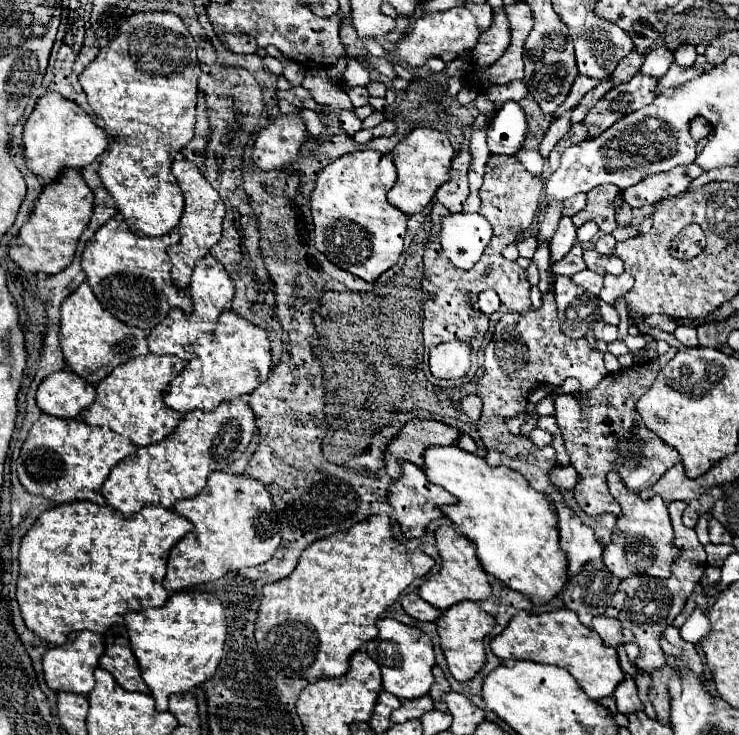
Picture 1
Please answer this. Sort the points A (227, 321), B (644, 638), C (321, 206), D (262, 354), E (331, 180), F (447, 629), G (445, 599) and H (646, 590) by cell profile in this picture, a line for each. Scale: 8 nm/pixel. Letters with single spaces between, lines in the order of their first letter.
A D
B H
C E
F
G

